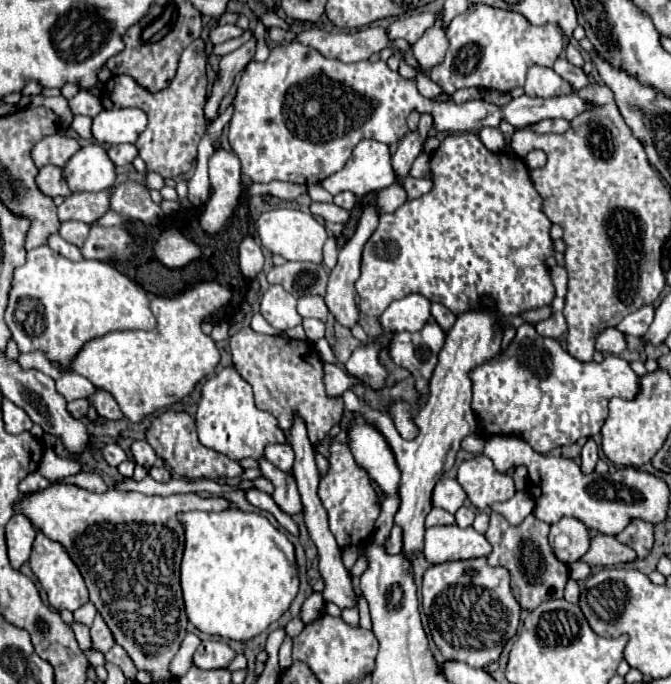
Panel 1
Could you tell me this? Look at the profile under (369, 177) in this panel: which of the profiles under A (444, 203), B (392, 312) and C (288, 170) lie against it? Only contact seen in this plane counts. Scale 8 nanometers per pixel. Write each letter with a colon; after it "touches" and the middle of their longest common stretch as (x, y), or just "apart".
A: apart
B: apart
C: touches (351, 154)

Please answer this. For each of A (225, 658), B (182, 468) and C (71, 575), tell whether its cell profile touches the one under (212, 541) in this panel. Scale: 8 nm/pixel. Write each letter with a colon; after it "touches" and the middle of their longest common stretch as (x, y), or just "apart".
A: touches (218, 638)
B: apart
C: apart

